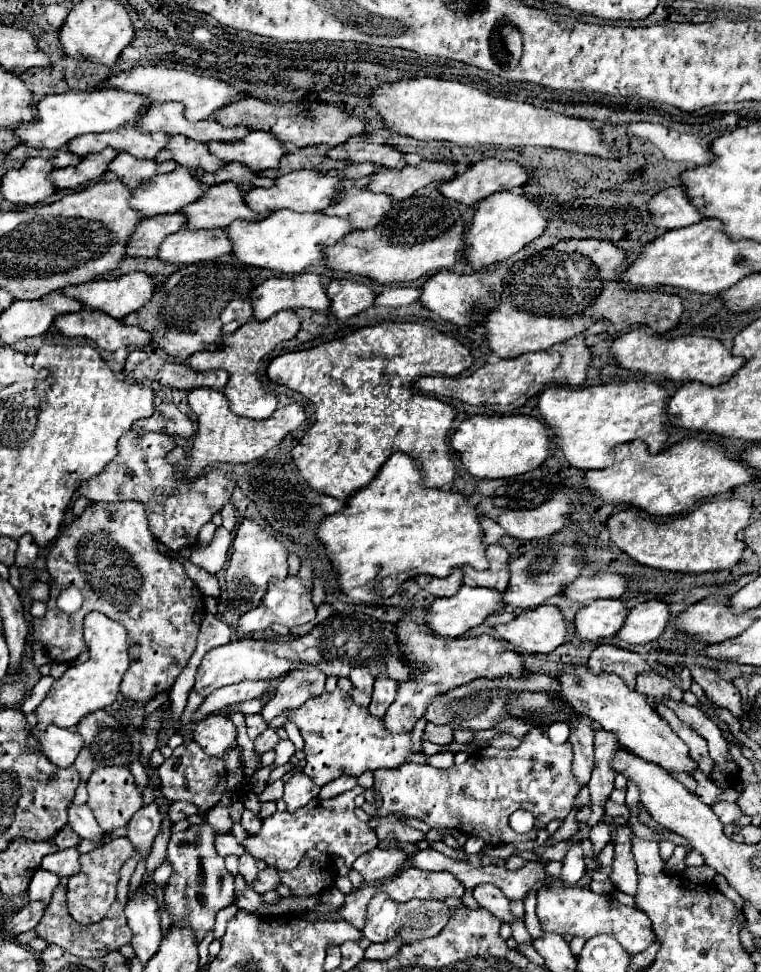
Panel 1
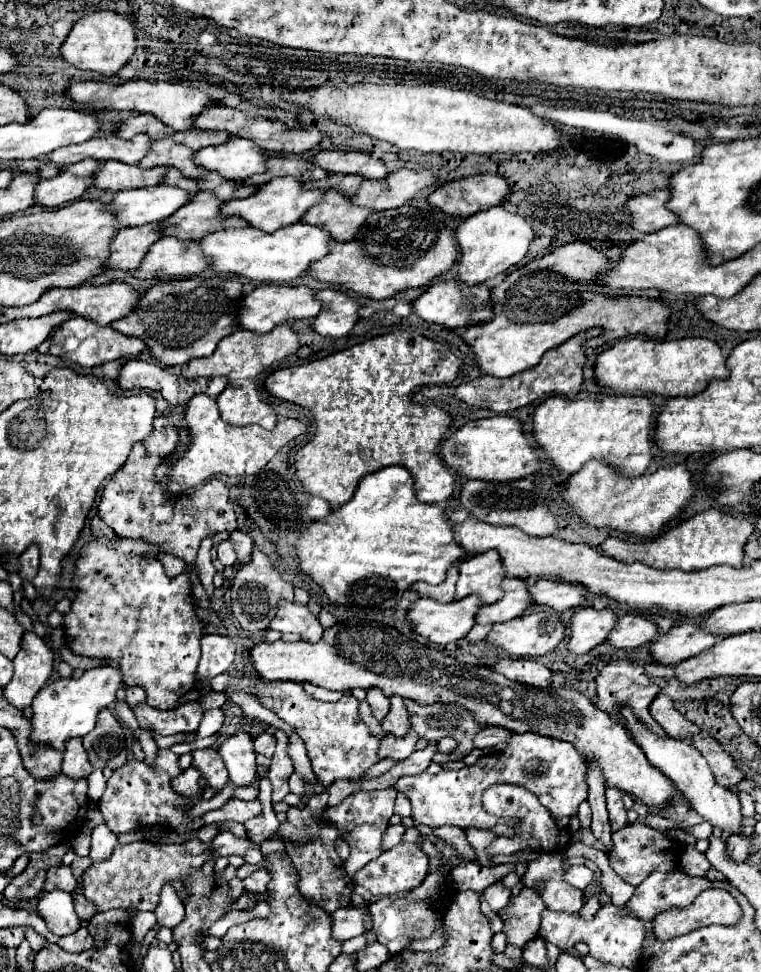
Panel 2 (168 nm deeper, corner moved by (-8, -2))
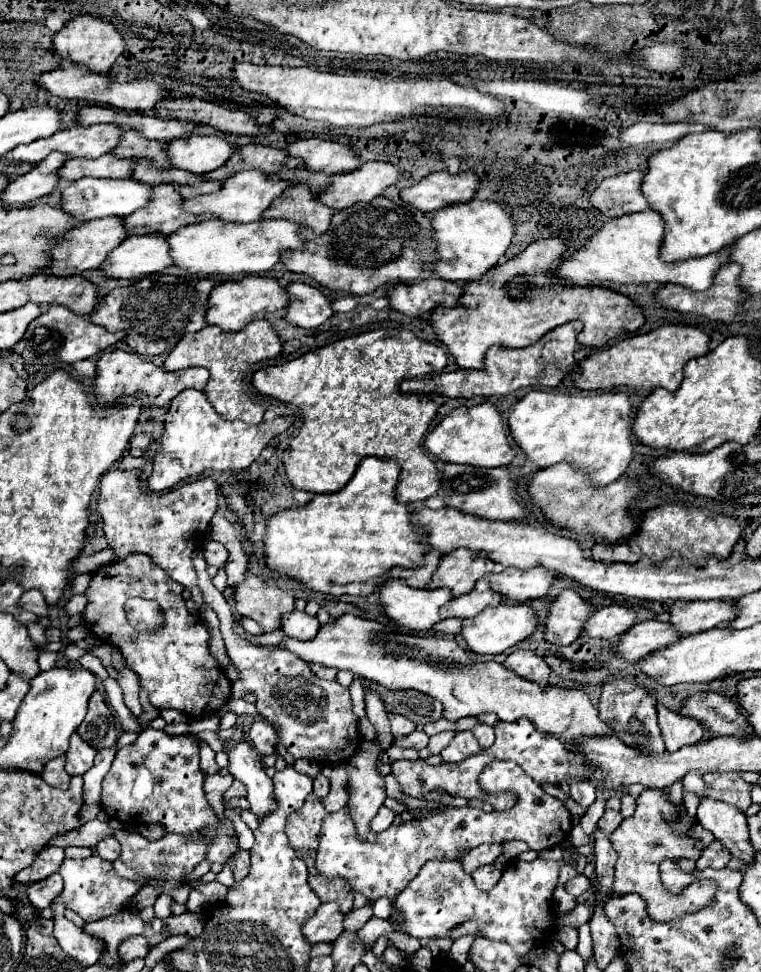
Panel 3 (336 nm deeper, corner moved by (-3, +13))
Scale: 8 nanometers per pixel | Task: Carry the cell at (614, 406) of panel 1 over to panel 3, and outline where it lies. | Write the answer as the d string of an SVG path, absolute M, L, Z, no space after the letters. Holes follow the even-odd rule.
M534 389L512 407L508 423L516 445L538 469L566 461L582 469L594 487L614 483L632 461L632 419L626 393L564 395Z

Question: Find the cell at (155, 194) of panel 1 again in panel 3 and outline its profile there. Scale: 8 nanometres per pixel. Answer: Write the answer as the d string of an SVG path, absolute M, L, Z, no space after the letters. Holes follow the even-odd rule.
M82 177L62 189L58 207L80 221L90 221L90 219L100 219L100 217L126 217L150 201L150 191L152 191L150 185L138 183L132 179Z

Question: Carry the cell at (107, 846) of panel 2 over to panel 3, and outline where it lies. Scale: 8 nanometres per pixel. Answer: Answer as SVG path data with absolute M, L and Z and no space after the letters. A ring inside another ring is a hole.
M106 837L106 839L102 839L102 841L96 845L96 851L98 851L98 855L100 855L102 859L106 859L106 861L116 861L116 857L118 857L118 853L120 853L120 843L118 843L118 839L114 839L114 837Z

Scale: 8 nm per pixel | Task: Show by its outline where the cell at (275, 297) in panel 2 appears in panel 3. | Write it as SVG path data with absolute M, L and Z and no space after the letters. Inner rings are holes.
M246 275L240 281L226 281L212 289L210 301L206 307L206 321L208 325L218 325L222 331L240 331L254 319L264 319L268 313L284 309L288 305L288 297L284 287L272 277L260 275Z

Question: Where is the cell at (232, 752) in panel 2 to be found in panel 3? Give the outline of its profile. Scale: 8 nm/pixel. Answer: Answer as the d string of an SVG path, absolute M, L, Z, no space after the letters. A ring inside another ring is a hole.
M238 743L228 751L228 757L228 771L248 787L246 799L250 801L250 811L256 817L266 817L274 809L274 785L264 773L258 751L250 743Z

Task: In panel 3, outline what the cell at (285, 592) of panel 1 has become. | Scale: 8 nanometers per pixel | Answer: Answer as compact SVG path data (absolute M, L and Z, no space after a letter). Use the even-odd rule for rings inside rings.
M292 611L282 617L282 629L286 637L292 637L298 641L310 641L316 637L320 623L316 617L310 617L304 611Z

